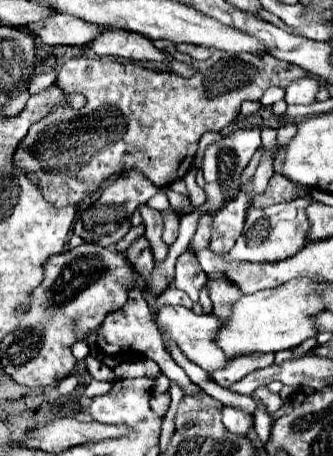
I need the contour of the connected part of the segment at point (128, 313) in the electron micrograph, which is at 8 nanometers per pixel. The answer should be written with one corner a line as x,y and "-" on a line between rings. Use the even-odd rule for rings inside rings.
133,286
133,290
129,290
129,300
127,300
127,304
123,308
111,312
103,320
103,324
97,330
97,346
105,354
113,354
113,356
119,356
119,354
137,354
141,358
155,360
159,364
159,368
163,370
163,374
171,382
177,382
185,394
197,394
197,392
201,392
201,388
189,380
189,376
185,374
185,370
167,352
167,348
163,344
163,336
161,336
157,324
155,324
155,320
151,318
149,306
147,306
147,302
145,302
143,292
139,290
139,286

